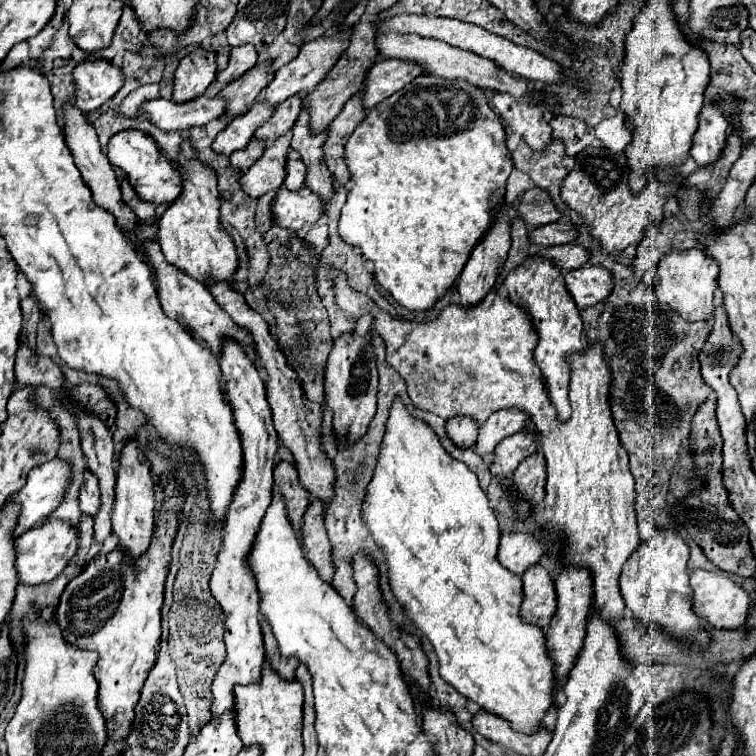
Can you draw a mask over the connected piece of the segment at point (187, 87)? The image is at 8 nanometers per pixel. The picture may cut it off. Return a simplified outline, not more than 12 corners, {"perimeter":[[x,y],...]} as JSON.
{"perimeter":[[198,48],[174,74],[174,100],[198,98],[216,78],[216,56]]}

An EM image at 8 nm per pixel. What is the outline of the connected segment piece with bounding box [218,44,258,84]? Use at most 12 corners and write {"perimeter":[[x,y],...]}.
{"perimeter":[[252,44],[232,48],[218,82],[240,78],[258,62]]}

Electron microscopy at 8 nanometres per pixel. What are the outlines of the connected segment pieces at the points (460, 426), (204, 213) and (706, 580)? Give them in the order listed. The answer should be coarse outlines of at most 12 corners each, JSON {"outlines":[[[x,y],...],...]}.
{"outlines":[[[468,416],[446,422],[446,434],[458,448],[476,444],[478,426]],[[182,144],[182,194],[158,222],[160,250],[202,284],[238,268],[220,226],[216,174]],[[694,570],[692,608],[712,628],[742,628],[750,596],[722,572]]]}

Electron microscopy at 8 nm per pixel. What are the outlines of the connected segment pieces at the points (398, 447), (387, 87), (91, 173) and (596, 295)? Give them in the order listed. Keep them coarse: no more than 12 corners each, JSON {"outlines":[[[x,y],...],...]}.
{"outlines":[[[400,398],[364,522],[464,698],[534,734],[544,632],[476,474]],[[380,58],[366,76],[364,108],[426,74],[410,60]],[[64,104],[64,140],[94,202],[130,236],[136,216],[94,126]],[[608,268],[566,272],[578,308],[606,300],[614,286]]]}

